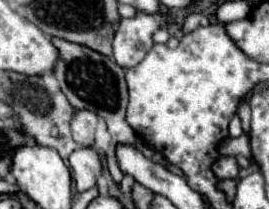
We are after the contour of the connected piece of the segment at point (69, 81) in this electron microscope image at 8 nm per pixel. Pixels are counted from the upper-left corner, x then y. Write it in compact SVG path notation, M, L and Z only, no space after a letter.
M53 37L53 43L55 43L55 47L61 53L61 61L57 63L53 75L57 77L57 81L61 85L61 91L65 93L67 101L75 109L93 111L99 119L103 119L107 123L107 129L111 133L111 145L105 151L105 155L107 155L107 169L109 169L113 181L119 183L123 179L123 173L117 167L115 145L117 143L135 143L137 141L135 131L125 121L127 83L125 83L125 77L123 77L123 69L115 61L111 61L109 57L105 57L105 55L101 55L101 53L89 49L89 47L83 47L83 45L77 45L77 43L59 39L59 37Z

